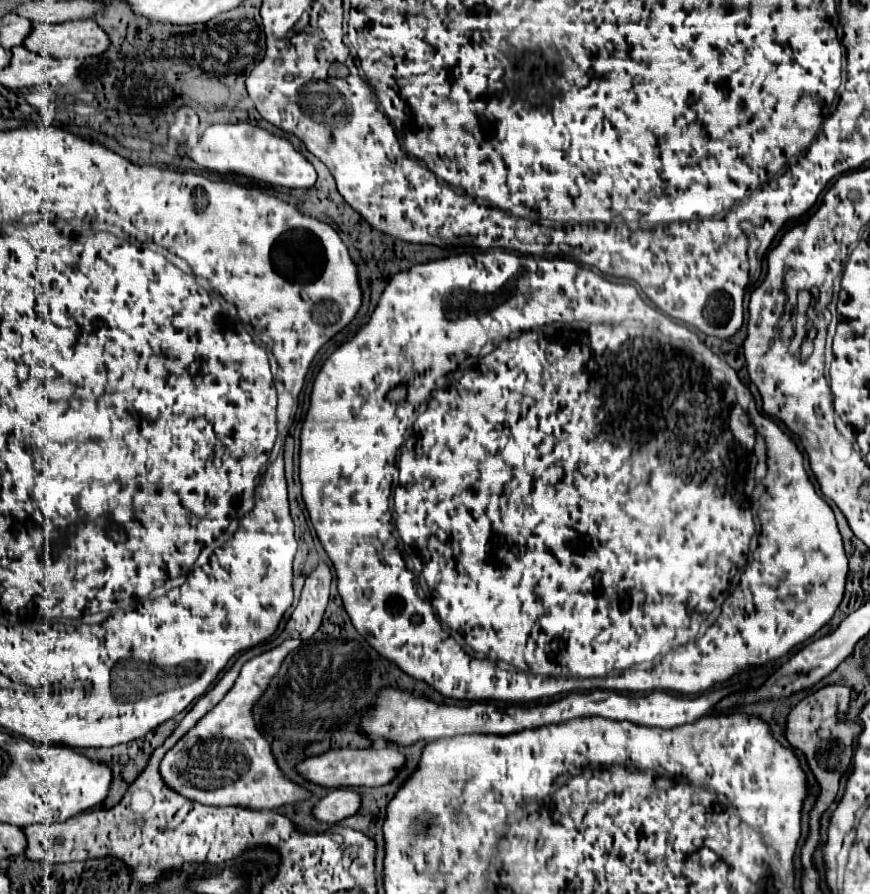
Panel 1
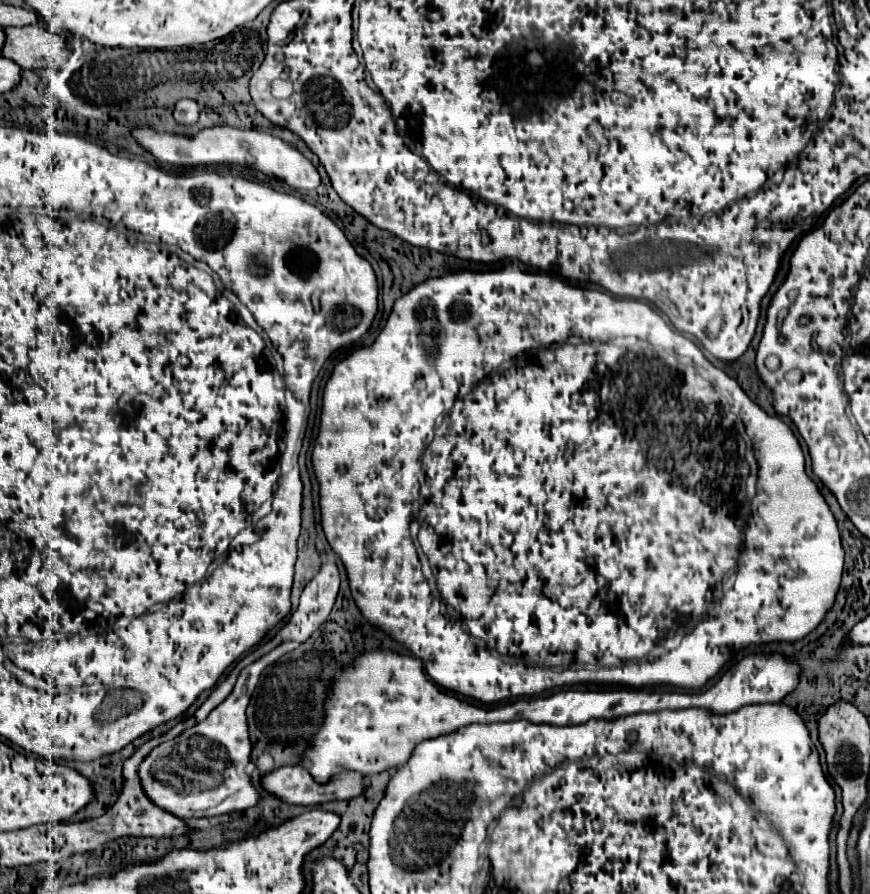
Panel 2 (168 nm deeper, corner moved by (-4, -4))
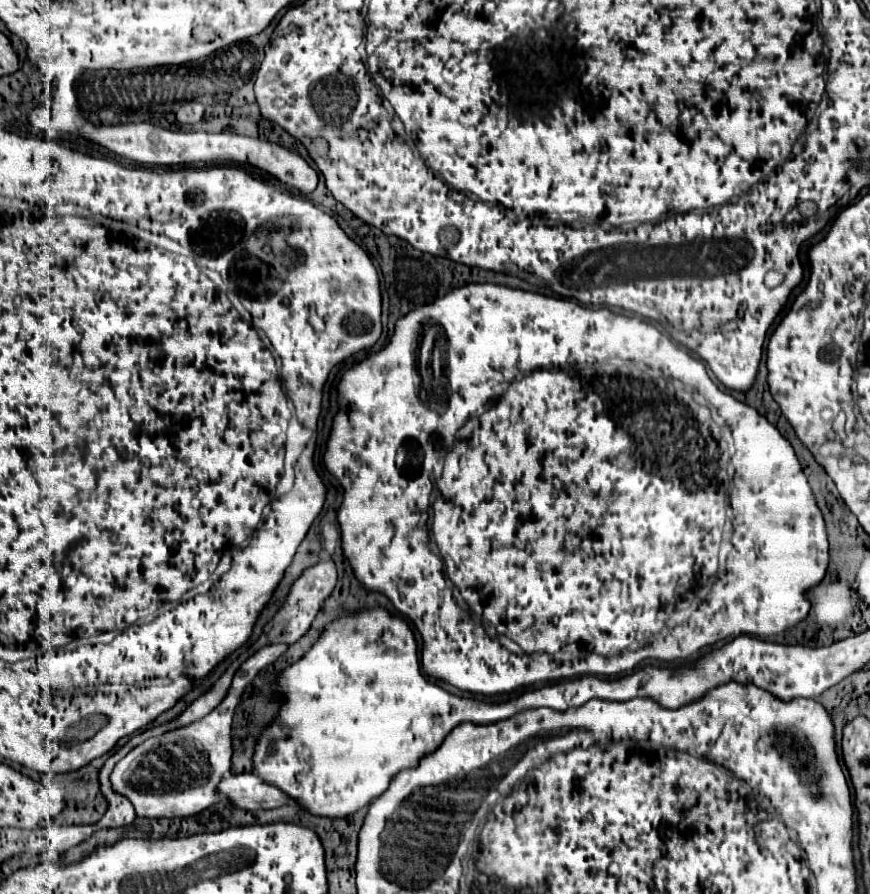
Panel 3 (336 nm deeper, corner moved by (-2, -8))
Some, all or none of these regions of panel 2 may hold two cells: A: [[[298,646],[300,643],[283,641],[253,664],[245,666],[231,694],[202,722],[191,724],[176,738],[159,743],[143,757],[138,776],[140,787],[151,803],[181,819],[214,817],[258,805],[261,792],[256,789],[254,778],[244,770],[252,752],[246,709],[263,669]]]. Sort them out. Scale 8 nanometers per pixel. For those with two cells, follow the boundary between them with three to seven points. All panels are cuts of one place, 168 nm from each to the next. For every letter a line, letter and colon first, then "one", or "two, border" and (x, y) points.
A: one

